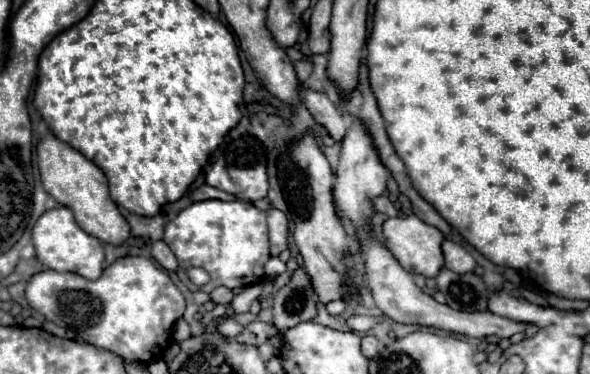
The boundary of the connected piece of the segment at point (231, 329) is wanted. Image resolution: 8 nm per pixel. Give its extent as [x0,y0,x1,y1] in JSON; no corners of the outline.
[218,318,242,338]

